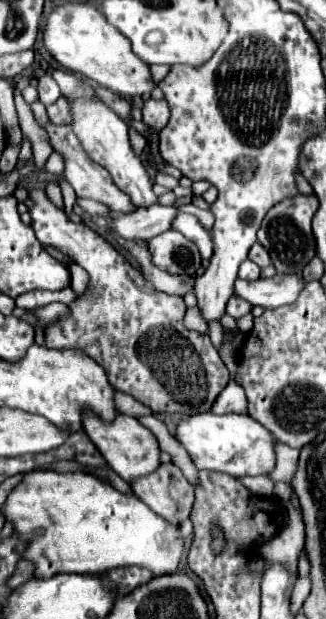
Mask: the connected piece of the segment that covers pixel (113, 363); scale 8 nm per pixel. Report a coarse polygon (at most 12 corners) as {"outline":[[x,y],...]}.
{"outline":[[30,189],[38,241],[90,277],[46,325],[152,413],[210,411],[230,373],[182,297]]}

